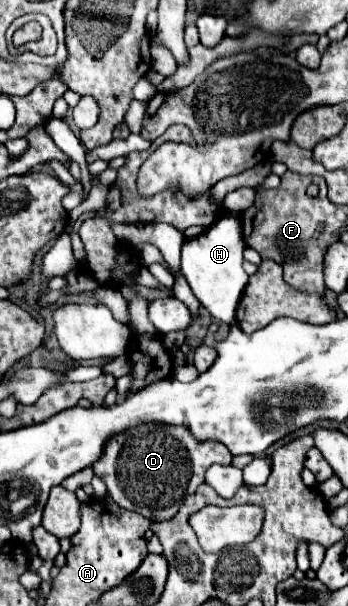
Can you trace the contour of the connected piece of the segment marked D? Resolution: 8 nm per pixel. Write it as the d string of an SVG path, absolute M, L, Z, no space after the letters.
M141 425L113 437L105 445L103 457L93 465L93 471L103 483L111 499L129 511L145 515L149 521L171 519L183 499L205 483L205 471L213 465L231 465L233 455L221 443L197 441L187 427L175 425Z

